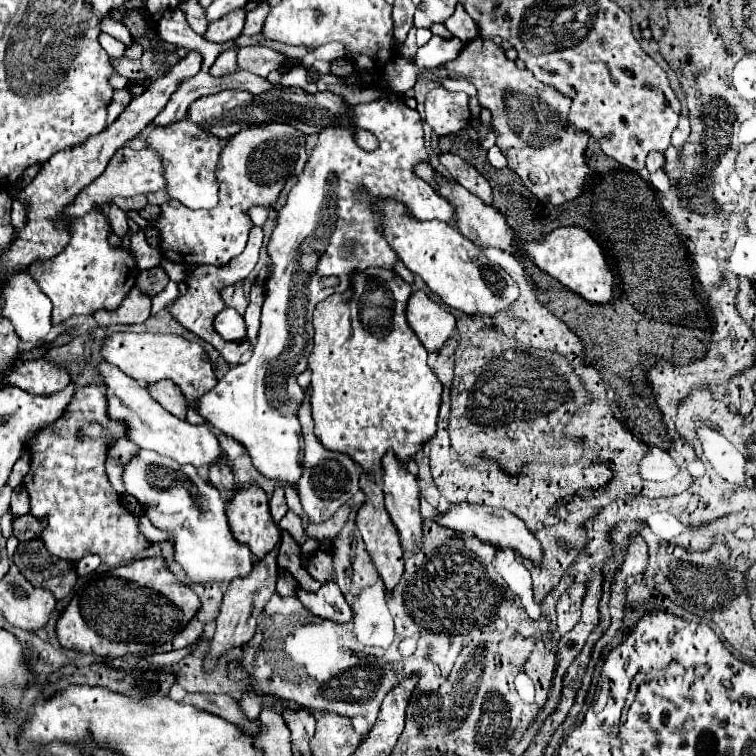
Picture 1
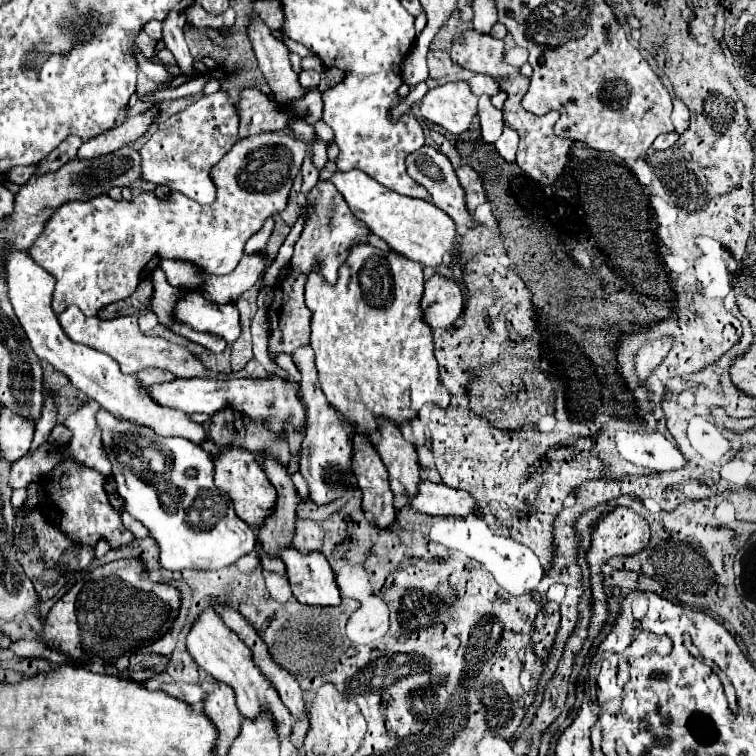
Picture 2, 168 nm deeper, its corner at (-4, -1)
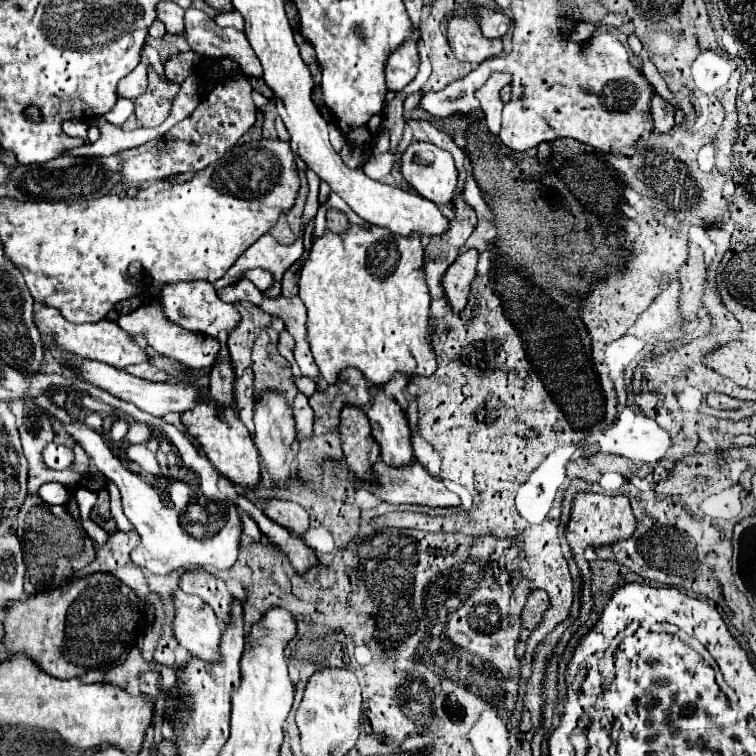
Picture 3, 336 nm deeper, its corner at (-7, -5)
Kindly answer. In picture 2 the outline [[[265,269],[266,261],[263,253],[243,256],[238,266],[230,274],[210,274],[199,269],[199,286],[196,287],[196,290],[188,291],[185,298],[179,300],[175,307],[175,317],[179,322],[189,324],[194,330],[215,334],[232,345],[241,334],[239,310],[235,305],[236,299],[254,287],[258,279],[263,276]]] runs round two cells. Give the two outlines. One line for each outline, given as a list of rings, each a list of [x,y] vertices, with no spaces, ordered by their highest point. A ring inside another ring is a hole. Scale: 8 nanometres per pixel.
[[[253,253],[243,256],[238,266],[230,274],[210,274],[199,269],[199,286],[196,291],[208,302],[223,305],[235,303],[241,294],[254,287],[263,276],[266,261],[263,253]]]
[[[196,290],[188,291],[185,298],[179,300],[175,317],[194,330],[215,334],[229,345],[236,342],[241,334],[239,310],[235,303],[217,305],[208,302]]]

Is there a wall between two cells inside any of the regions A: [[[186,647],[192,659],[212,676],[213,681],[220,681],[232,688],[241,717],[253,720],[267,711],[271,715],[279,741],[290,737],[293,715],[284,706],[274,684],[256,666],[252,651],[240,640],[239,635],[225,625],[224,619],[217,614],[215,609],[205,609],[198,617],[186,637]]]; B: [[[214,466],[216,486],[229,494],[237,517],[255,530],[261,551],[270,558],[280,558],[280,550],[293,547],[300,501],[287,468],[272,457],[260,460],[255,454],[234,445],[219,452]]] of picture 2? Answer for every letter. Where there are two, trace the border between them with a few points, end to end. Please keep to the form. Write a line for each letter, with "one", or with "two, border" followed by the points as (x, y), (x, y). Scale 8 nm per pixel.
A: one
B: two, border (262, 460), (260, 464), (275, 490), (276, 498), (274, 511), (256, 532)

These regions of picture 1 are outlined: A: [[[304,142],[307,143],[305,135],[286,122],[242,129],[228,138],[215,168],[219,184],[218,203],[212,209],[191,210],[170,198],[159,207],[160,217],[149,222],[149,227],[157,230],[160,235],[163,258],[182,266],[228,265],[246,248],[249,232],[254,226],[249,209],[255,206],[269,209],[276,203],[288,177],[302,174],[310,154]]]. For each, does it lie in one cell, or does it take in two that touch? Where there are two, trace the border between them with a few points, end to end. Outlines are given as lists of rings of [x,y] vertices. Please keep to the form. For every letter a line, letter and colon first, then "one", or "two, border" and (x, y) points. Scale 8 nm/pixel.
A: one

